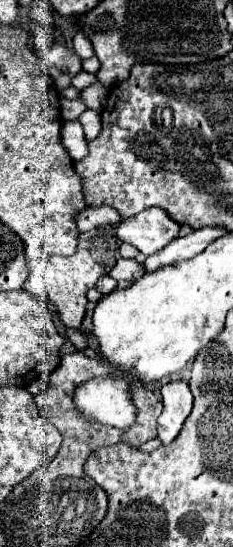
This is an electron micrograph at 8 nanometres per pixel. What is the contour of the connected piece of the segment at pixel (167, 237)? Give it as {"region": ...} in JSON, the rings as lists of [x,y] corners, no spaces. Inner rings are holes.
{"region":[[[152,207],[138,213],[136,217],[122,219],[120,225],[114,227],[114,231],[120,241],[134,245],[140,253],[148,257],[176,239],[180,225],[170,219],[170,215],[166,215],[166,211],[162,211],[160,207]]]}

